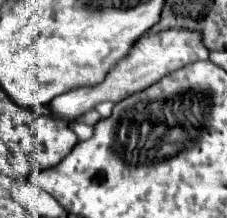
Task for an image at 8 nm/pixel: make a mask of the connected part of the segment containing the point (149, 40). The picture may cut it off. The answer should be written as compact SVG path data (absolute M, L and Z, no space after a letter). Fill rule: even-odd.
M170 28L170 30L156 32L156 34L148 34L140 40L140 44L136 44L136 48L132 48L128 58L124 58L120 64L116 64L116 68L112 68L112 72L108 72L108 76L100 84L76 88L72 92L66 92L64 96L56 96L56 100L52 100L50 106L60 118L74 122L76 116L92 110L96 104L100 104L100 102L116 104L116 102L148 88L162 76L178 70L178 68L184 68L188 64L194 64L198 60L208 60L208 48L206 48L200 32L186 30L186 28Z

